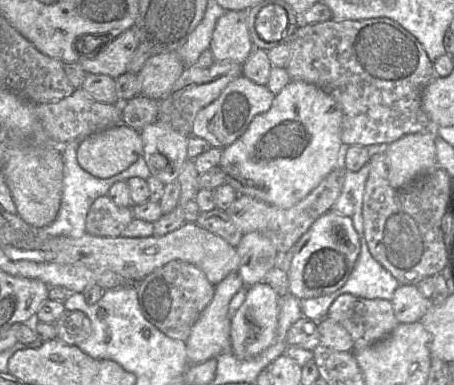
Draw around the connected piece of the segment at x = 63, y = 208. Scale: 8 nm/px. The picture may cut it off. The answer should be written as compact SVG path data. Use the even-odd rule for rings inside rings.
M80 140L69 142L62 146L63 158L63 188L61 205L55 220L47 226L37 227L34 234L38 236L69 236L81 237L86 234L86 217L94 200L102 195L107 195L109 188L117 181L127 181L132 177L147 180L151 174L143 156L139 157L132 165L124 171L109 177L97 178L85 171L77 161L77 149Z

